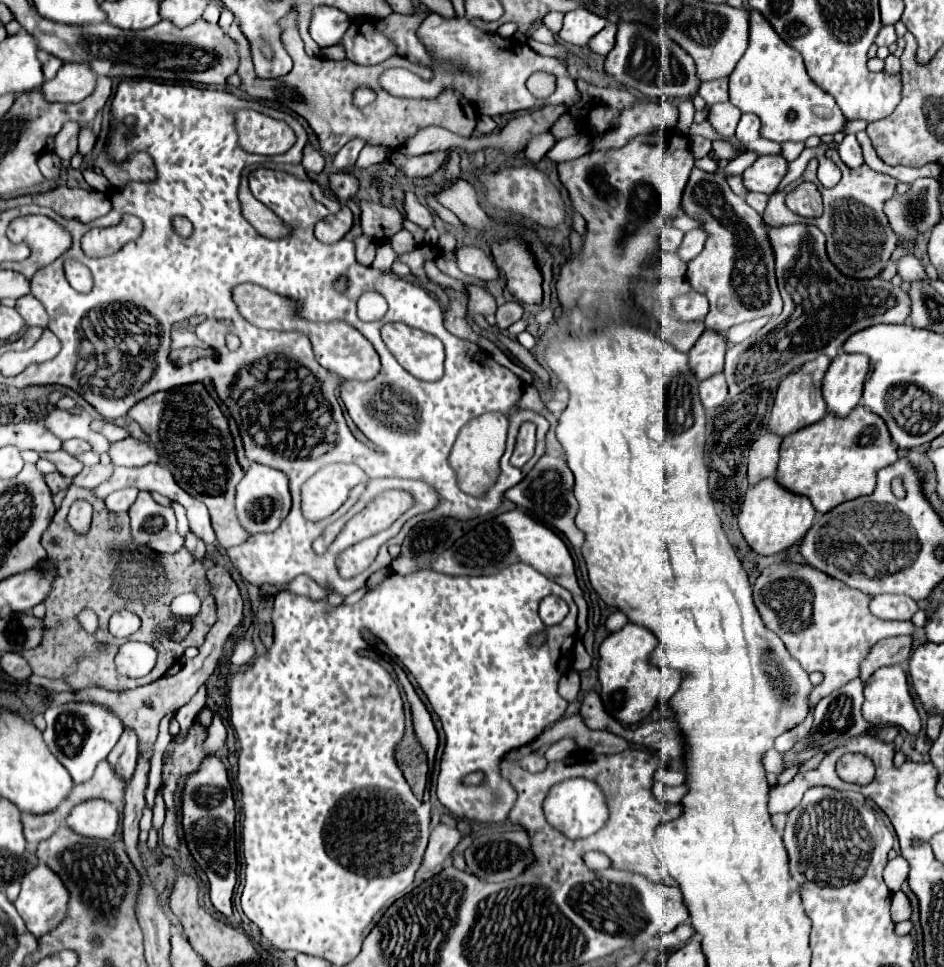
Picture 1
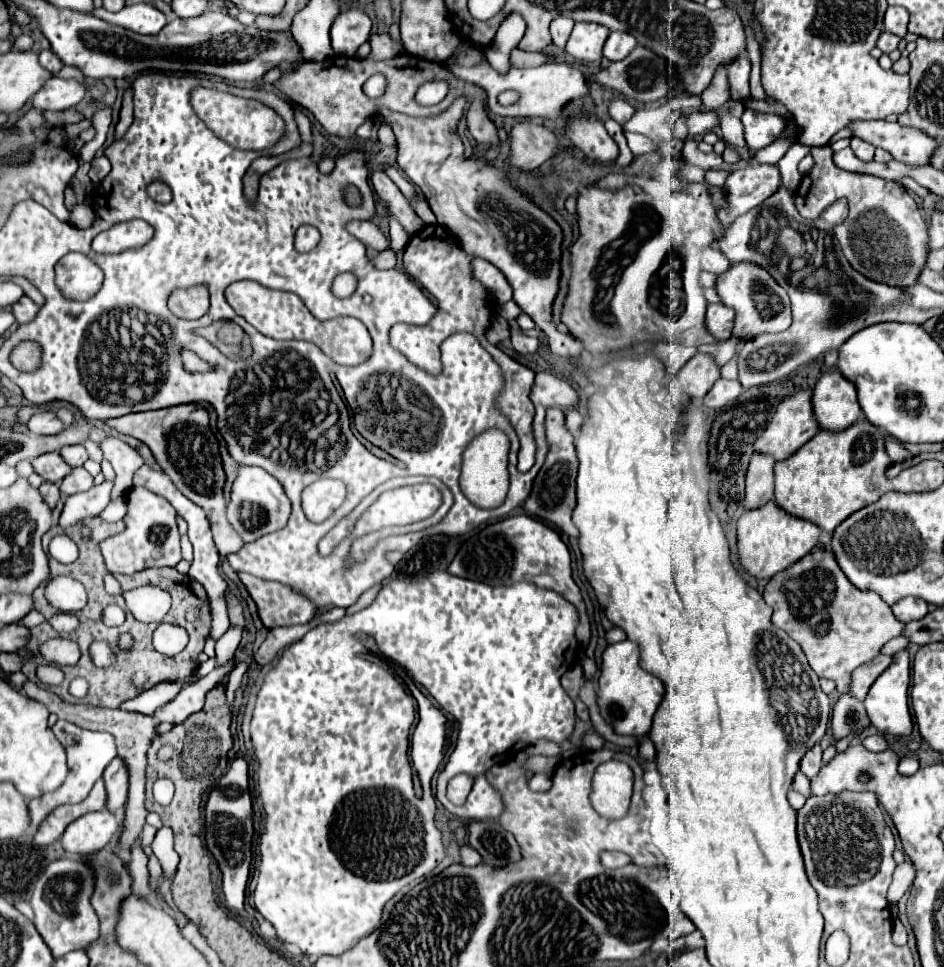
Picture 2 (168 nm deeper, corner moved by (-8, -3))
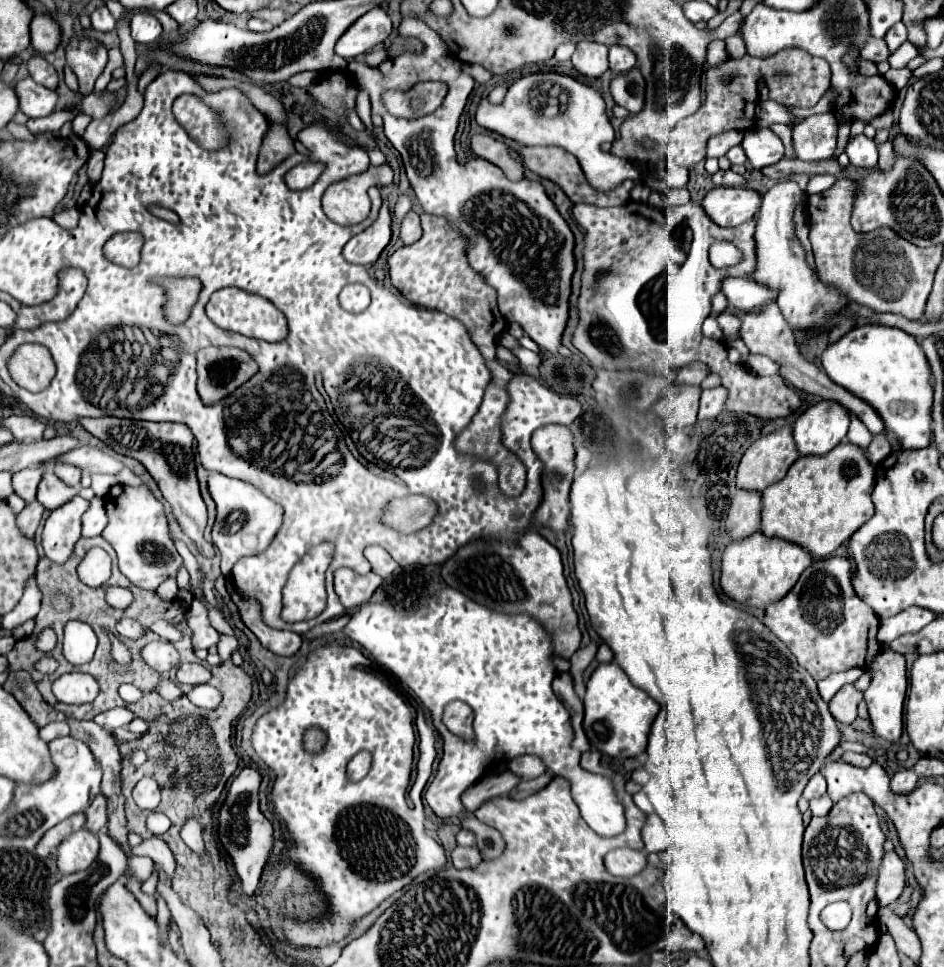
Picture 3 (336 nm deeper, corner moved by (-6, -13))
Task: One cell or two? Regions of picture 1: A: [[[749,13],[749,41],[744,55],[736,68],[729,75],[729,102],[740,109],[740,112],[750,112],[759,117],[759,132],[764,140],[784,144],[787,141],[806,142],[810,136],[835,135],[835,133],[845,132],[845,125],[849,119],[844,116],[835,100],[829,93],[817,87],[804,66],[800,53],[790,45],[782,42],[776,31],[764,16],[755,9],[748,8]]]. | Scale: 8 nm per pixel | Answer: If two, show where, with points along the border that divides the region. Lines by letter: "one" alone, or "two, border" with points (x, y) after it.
A: one

